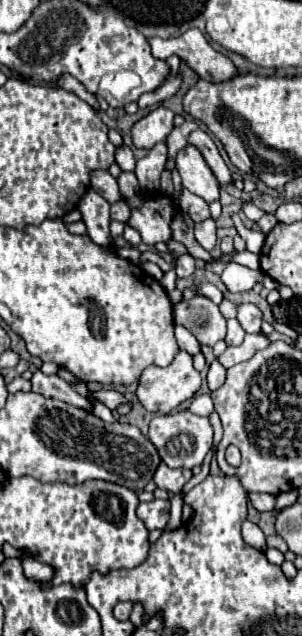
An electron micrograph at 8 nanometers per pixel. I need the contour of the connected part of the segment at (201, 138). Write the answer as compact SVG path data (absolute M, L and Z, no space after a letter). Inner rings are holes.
M196 129L196 131L192 131L192 133L188 135L188 143L194 145L194 147L202 153L202 157L204 157L206 163L208 163L208 167L212 169L212 173L216 175L216 179L218 179L222 185L232 183L230 171L228 171L226 163L222 161L222 157L220 157L214 141L210 139L210 135L206 135L202 129Z

